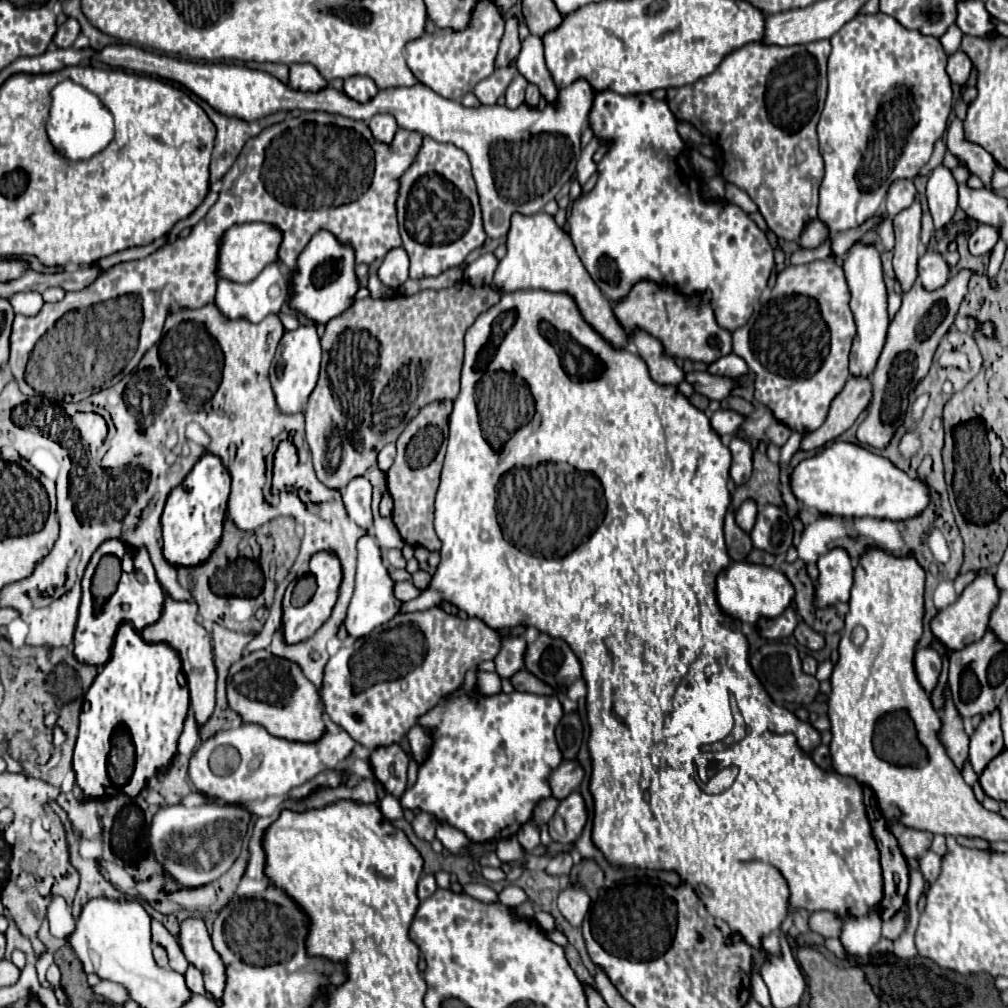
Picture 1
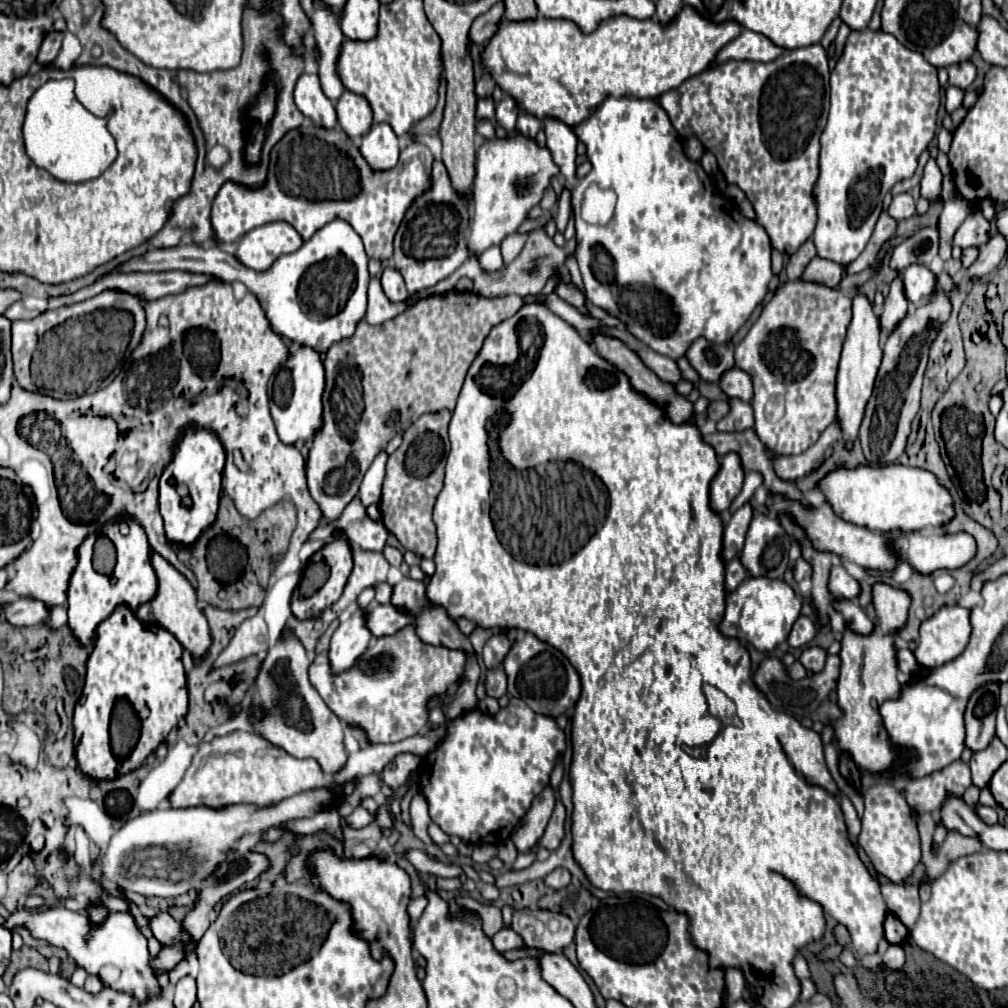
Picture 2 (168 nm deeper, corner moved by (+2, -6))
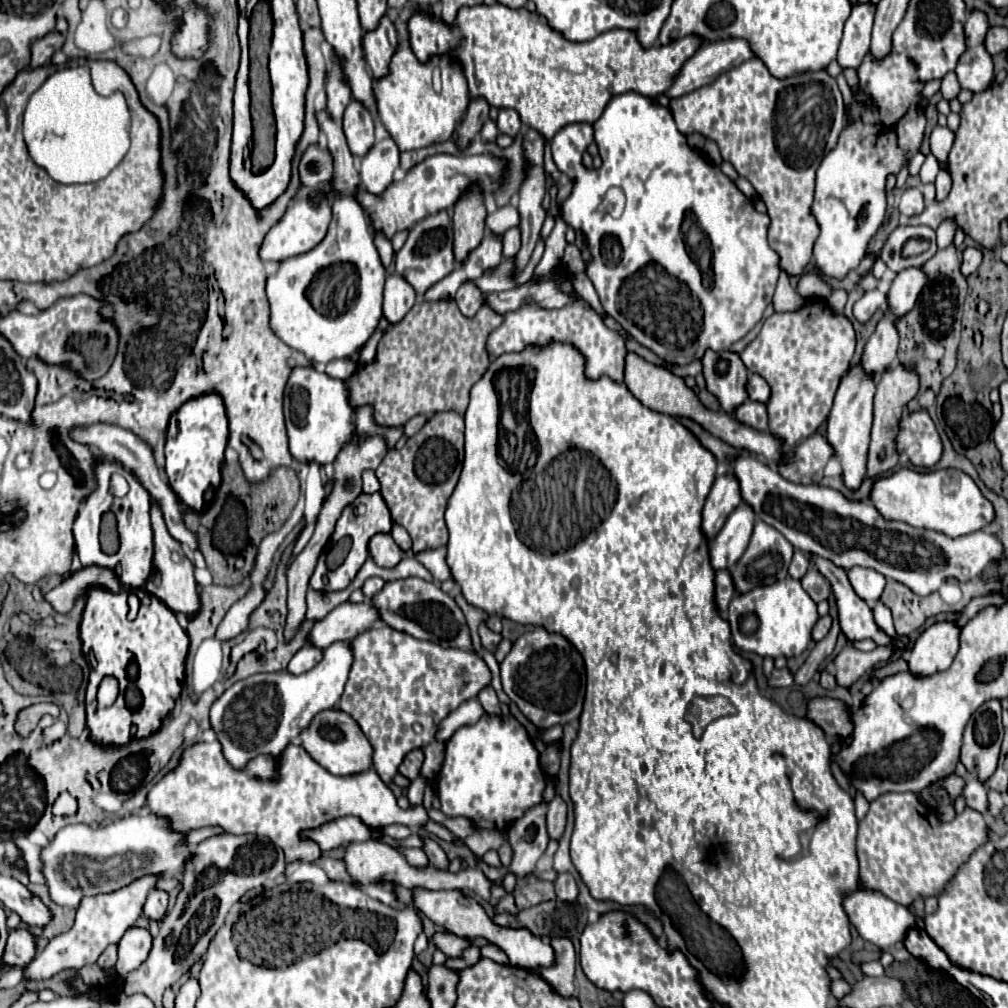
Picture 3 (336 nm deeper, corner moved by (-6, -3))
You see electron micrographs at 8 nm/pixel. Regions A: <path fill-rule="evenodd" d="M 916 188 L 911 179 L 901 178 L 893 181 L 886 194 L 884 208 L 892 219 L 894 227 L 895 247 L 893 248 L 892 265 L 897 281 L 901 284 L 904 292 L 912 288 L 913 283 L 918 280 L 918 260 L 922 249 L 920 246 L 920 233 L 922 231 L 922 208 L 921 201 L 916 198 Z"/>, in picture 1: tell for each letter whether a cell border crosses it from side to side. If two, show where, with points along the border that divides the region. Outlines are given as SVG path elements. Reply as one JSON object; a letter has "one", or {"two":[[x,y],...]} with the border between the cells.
{"A":{"two":[[915,197],[909,206],[903,208],[892,220]]}}

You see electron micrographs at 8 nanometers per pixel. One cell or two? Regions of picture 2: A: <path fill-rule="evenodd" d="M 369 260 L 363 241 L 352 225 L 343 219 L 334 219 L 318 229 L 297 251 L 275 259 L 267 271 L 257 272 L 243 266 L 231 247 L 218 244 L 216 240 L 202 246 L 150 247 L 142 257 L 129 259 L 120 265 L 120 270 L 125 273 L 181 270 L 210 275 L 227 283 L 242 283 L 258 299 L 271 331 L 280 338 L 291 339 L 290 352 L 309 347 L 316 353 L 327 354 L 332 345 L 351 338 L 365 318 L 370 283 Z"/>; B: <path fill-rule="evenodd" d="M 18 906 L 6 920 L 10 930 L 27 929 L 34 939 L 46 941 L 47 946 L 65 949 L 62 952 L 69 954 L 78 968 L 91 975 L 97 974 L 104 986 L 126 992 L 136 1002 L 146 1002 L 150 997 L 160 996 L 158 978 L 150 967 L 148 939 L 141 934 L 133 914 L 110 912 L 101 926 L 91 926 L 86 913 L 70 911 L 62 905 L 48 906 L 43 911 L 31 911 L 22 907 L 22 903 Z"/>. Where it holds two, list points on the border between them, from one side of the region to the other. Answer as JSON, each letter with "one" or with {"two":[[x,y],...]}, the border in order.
{"A":"one","B":"one"}

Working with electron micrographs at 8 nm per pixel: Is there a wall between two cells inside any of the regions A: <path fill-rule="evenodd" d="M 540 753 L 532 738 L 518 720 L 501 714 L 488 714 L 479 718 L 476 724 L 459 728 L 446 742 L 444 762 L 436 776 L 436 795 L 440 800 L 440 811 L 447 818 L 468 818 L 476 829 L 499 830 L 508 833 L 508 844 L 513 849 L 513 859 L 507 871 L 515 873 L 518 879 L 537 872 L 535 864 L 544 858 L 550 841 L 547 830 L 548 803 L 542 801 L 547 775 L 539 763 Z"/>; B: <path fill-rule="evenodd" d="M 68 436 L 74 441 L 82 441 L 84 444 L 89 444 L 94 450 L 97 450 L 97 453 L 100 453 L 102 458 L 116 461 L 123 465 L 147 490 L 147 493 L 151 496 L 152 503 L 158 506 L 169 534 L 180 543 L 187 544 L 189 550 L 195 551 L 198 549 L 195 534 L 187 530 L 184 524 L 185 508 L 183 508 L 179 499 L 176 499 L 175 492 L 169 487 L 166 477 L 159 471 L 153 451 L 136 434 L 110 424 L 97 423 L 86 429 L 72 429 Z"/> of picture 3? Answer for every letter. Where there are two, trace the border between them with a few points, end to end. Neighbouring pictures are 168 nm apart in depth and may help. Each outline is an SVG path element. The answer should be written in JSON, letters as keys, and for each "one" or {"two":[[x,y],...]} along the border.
{"A":{"two":[[542,801],[529,807],[506,831]]},"B":"one"}

